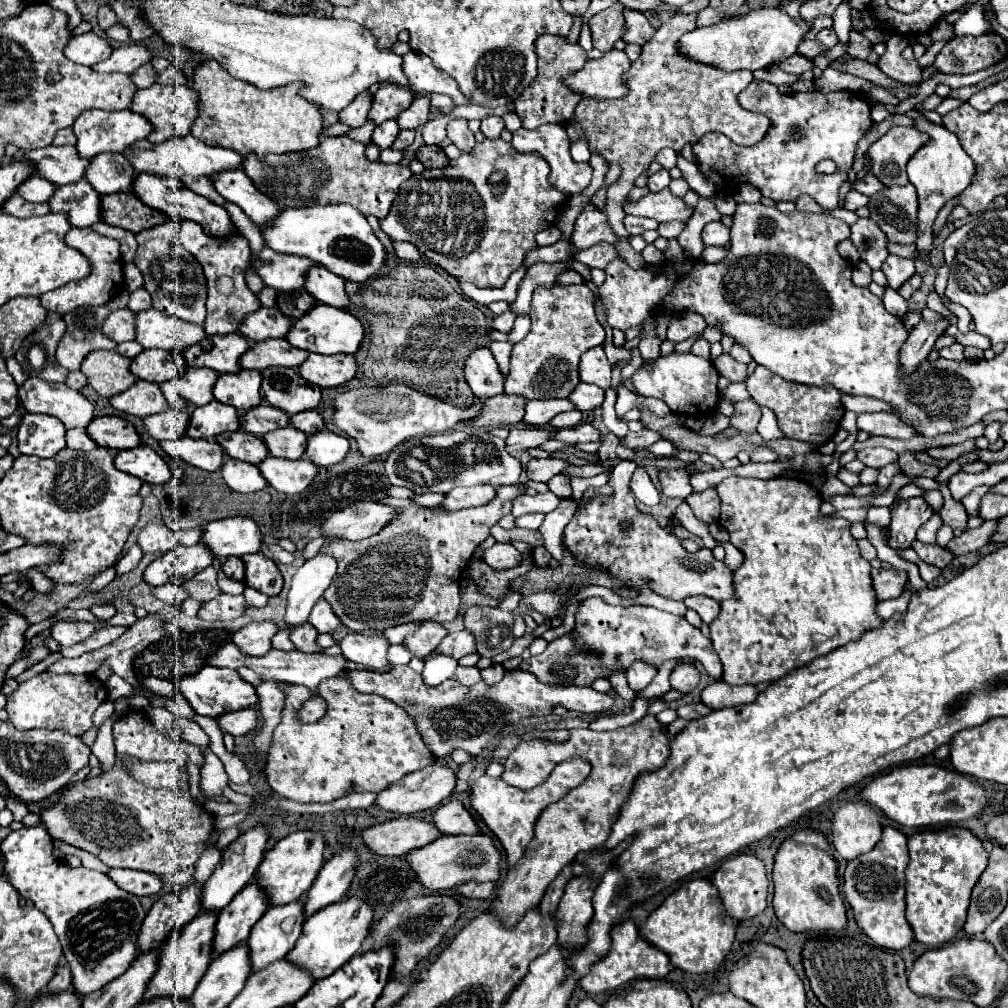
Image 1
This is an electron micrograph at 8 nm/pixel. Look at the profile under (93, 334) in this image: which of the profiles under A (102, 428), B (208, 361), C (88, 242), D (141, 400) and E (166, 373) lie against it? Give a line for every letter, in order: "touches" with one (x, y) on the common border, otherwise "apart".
A: apart
B: apart
C: touches (93, 306)
D: apart
E: apart

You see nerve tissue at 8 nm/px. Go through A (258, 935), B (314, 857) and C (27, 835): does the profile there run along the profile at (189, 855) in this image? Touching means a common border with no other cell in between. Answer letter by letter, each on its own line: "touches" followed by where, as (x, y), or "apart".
A: apart
B: apart
C: touches (46, 828)

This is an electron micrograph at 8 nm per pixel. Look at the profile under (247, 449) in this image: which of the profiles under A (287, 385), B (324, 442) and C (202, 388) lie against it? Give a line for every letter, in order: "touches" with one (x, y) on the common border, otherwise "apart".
A: apart
B: apart
C: apart

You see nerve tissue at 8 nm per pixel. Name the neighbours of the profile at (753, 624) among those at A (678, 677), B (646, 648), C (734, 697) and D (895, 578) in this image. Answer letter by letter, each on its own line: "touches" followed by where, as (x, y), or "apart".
A: apart
B: touches (717, 656)
C: touches (737, 685)
D: touches (871, 585)

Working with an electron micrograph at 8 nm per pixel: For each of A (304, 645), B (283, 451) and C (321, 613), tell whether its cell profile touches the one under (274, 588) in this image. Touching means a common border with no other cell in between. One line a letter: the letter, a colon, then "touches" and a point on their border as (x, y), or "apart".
A: apart
B: apart
C: apart

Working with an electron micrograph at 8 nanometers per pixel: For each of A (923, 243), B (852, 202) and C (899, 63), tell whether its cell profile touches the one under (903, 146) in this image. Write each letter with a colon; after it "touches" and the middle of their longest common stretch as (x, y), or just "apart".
A: touches (917, 150)
B: apart
C: apart

